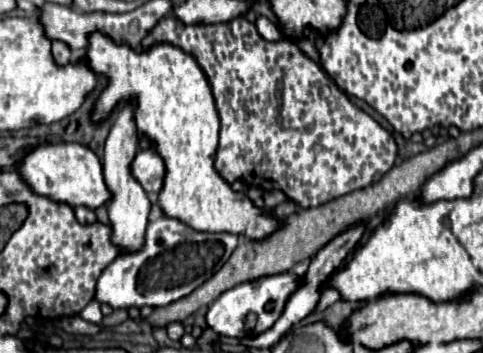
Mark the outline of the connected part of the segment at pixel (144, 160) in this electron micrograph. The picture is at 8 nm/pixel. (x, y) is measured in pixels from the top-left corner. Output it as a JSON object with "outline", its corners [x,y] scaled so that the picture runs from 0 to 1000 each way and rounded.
{"outline":[[[290,422],[273,456],[273,496],[319,569],[340,524],[344,467],[319,422]]]}

